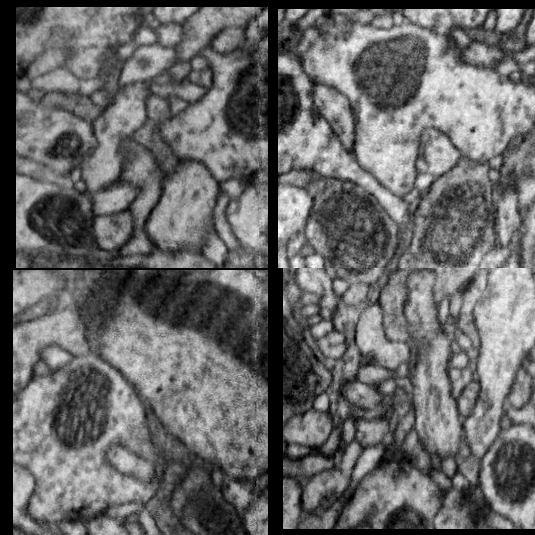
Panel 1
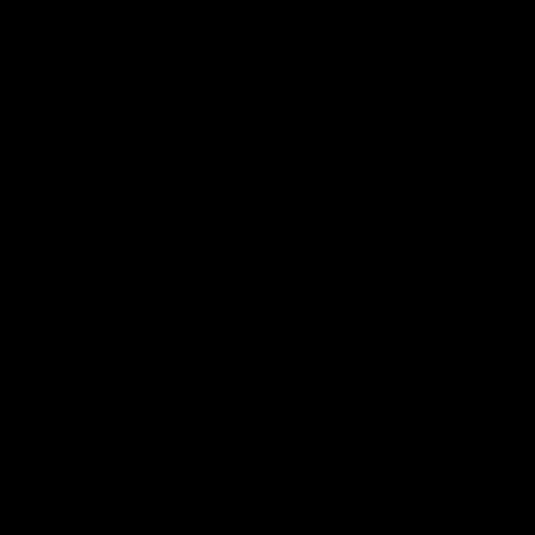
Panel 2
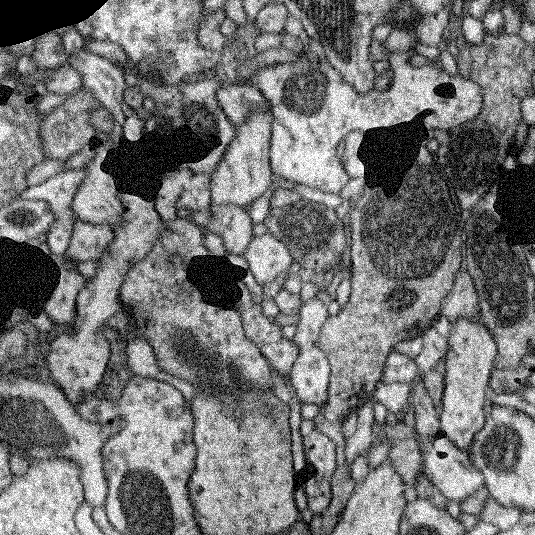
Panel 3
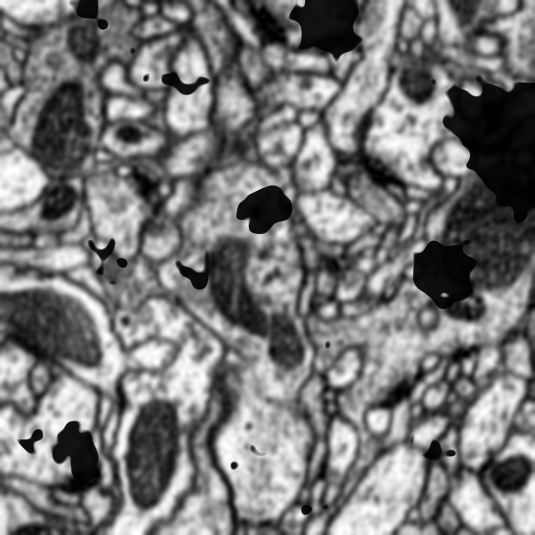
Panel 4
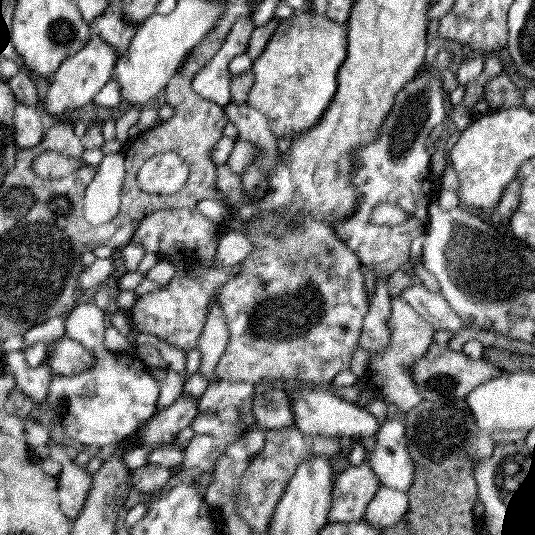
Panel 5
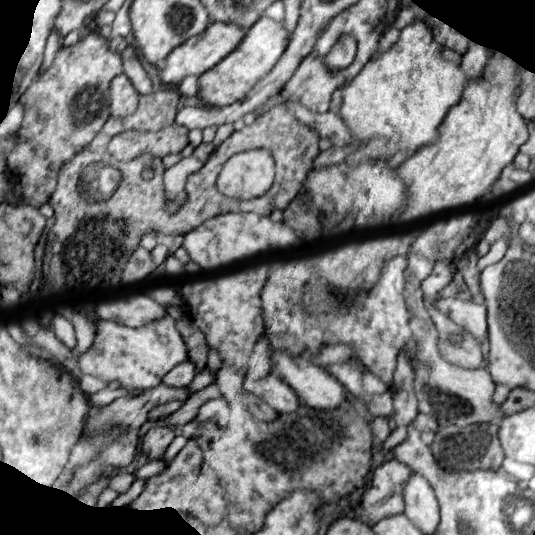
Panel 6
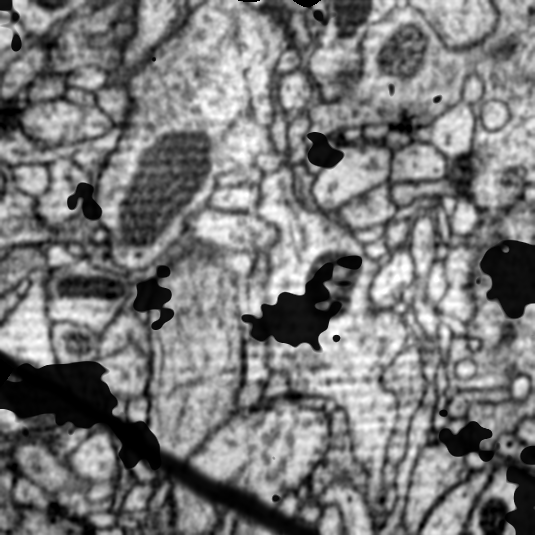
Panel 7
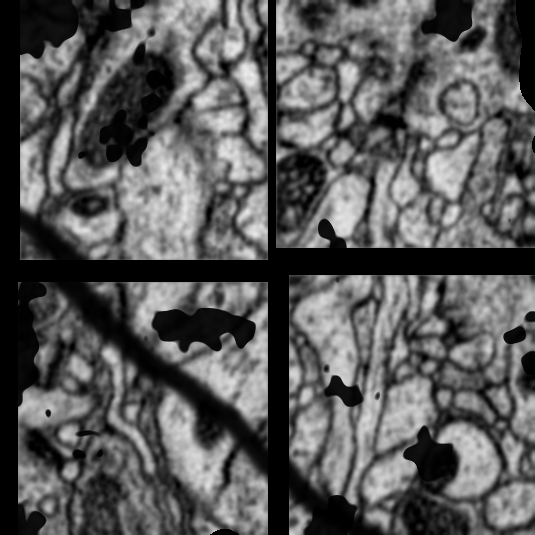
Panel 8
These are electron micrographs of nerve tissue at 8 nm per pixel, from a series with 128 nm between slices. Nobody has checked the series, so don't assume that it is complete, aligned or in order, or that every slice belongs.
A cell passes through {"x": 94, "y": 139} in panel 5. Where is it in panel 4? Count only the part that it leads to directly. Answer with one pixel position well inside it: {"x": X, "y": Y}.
{"x": 465, "y": 388}

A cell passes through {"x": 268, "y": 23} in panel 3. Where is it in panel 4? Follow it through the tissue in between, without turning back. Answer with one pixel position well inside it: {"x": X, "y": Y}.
{"x": 419, "y": 0}

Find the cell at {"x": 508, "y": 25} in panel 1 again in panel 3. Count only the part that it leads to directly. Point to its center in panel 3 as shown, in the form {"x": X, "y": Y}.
{"x": 314, "y": 108}

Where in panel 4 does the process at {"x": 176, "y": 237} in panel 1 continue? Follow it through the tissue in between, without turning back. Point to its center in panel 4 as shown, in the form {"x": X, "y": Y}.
{"x": 191, "y": 101}

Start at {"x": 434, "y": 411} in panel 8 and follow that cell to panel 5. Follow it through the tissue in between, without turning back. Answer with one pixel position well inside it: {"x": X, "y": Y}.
{"x": 158, "y": 48}

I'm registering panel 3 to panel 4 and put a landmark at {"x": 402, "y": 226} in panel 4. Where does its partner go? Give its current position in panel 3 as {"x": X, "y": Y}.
{"x": 327, "y": 235}

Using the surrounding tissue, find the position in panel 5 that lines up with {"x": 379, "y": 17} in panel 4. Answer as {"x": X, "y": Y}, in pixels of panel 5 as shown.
{"x": 106, "y": 506}

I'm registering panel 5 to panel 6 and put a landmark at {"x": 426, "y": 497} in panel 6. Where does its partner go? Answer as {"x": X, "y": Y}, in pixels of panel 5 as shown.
{"x": 416, "y": 477}

